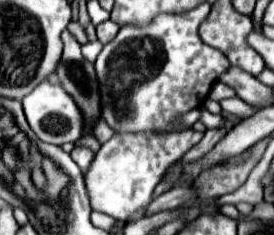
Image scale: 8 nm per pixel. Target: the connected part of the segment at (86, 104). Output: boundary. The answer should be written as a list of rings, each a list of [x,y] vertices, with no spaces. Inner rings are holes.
[[[69,31],[61,35],[65,49],[61,63],[57,67],[57,75],[61,79],[63,89],[75,99],[85,117],[85,133],[91,133],[91,123],[101,115],[99,107],[99,83],[95,77],[95,69],[81,55],[81,45]]]

